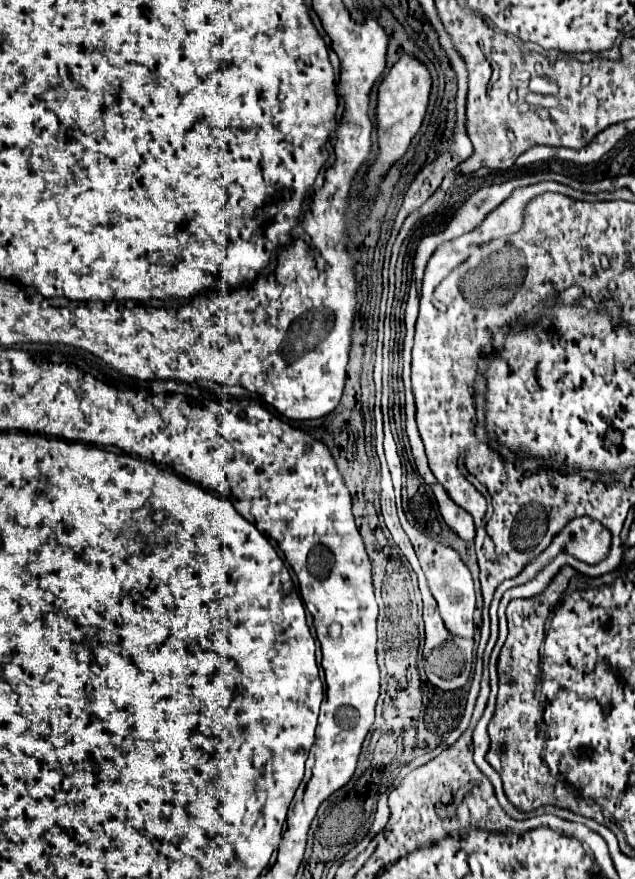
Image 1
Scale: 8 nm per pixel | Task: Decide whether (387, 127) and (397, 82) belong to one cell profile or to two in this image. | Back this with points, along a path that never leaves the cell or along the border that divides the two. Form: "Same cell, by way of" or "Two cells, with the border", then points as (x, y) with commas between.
Same cell, by way of (401, 106)

